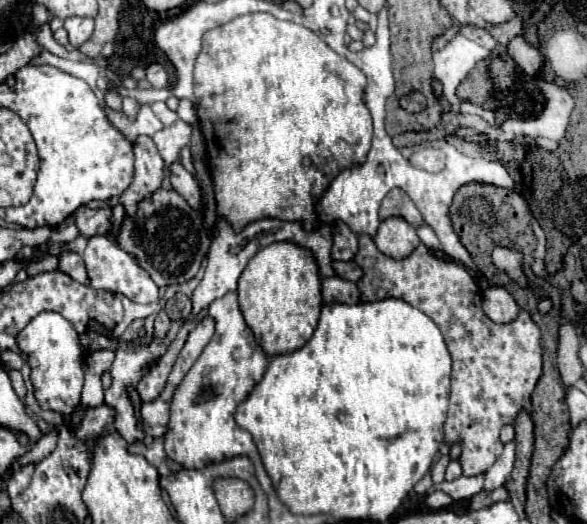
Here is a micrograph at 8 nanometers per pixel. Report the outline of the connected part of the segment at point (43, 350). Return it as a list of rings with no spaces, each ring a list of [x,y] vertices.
[[[40,312],[36,318],[32,318],[32,322],[28,322],[28,326],[16,336],[16,340],[20,350],[28,354],[34,394],[40,406],[60,412],[70,422],[70,428],[76,428],[76,422],[80,422],[86,412],[80,406],[86,352],[78,342],[78,332],[74,330],[74,326],[58,312]]]

